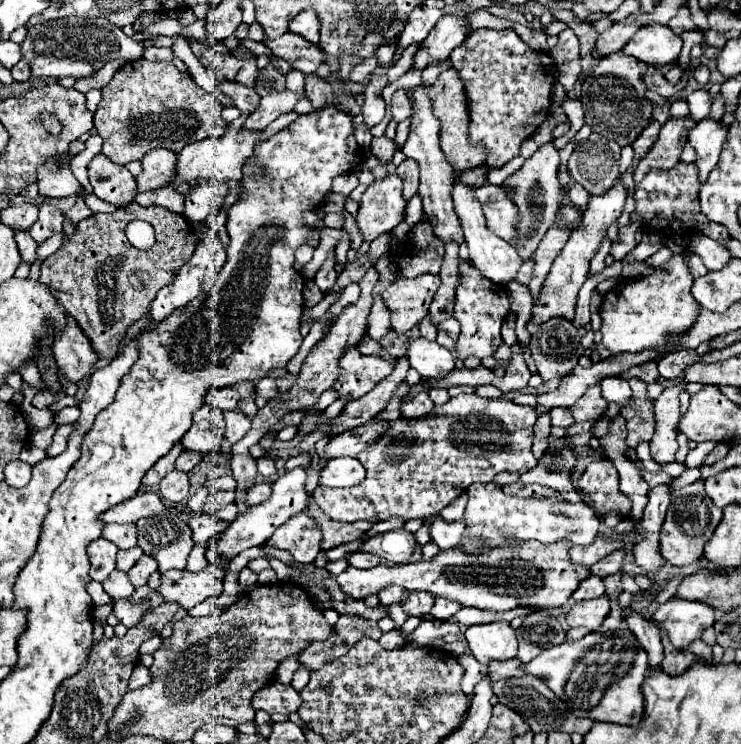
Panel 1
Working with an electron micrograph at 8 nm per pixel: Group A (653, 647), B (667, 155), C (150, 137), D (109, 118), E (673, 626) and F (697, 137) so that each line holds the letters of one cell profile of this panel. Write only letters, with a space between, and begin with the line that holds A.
A
B
C D
E
F

